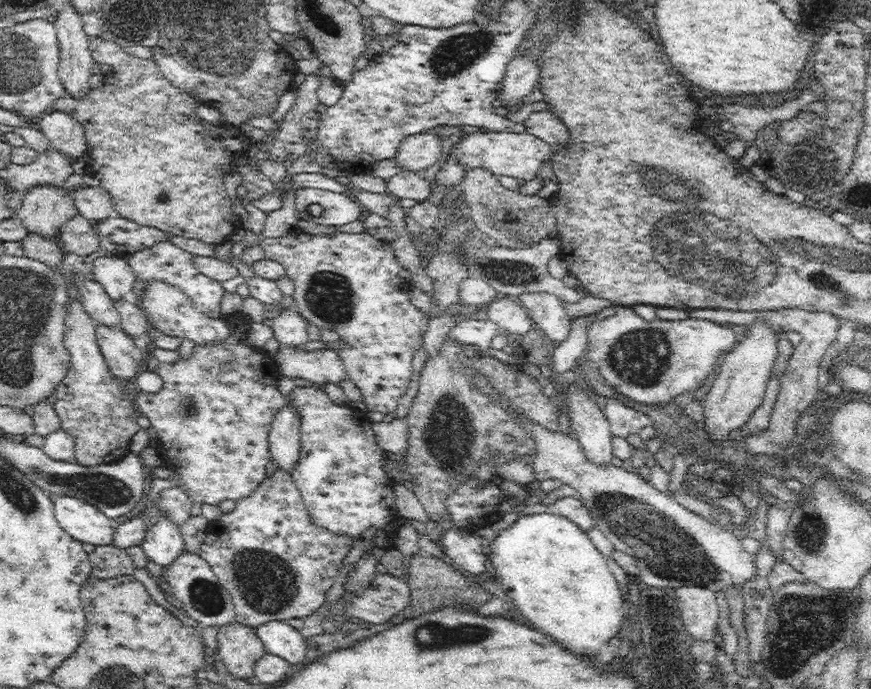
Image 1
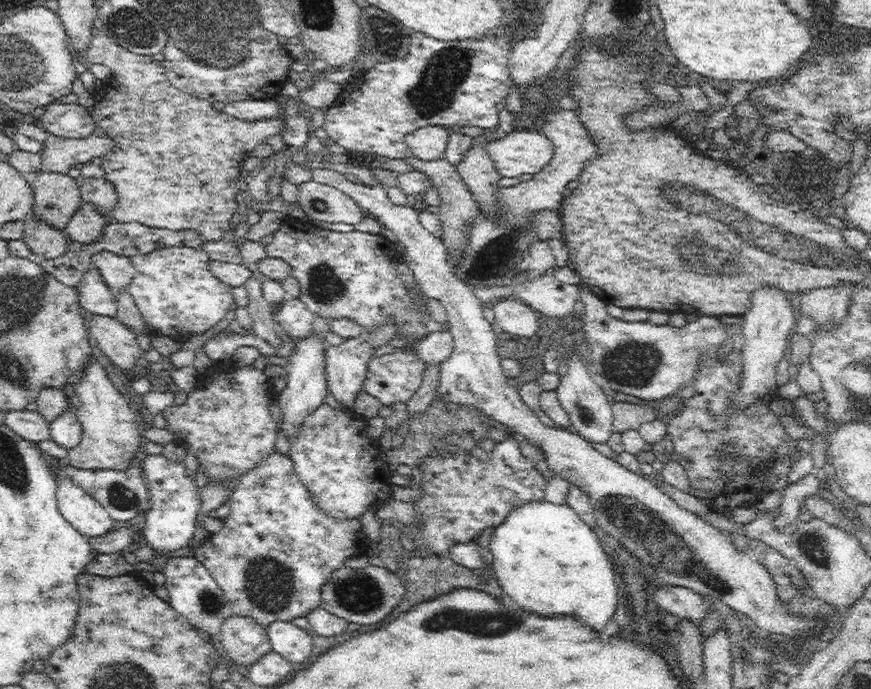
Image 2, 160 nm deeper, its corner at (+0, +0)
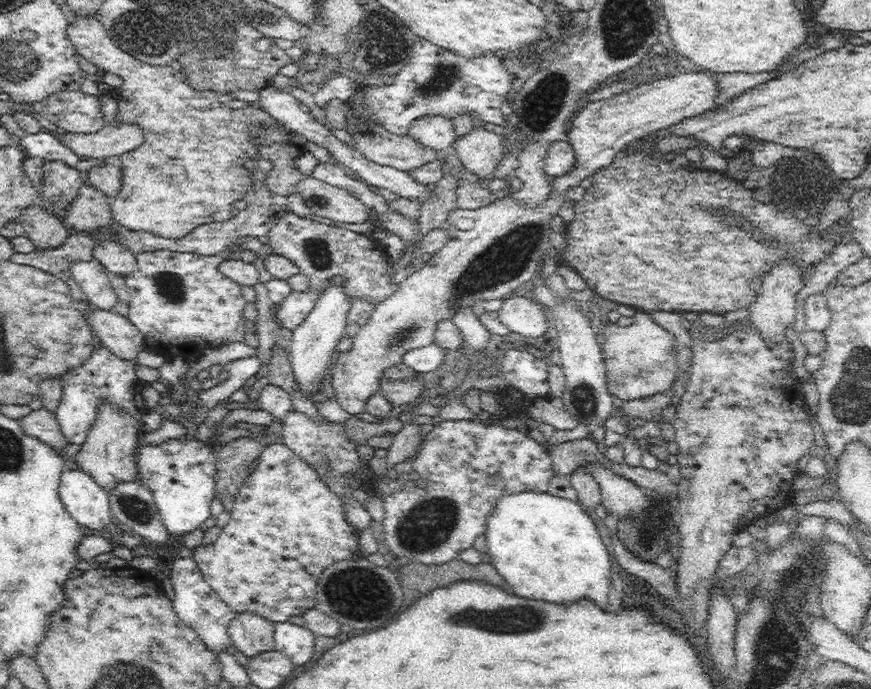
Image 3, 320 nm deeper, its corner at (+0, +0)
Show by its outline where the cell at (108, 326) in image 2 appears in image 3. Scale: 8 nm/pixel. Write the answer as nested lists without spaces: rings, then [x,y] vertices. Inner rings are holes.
[[[95,309],[86,316],[91,330],[102,344],[124,360],[136,360],[145,345],[144,337],[127,316]]]

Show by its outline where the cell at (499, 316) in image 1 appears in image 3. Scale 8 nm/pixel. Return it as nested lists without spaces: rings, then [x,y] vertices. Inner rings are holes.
[[[522,291],[503,298],[498,317],[510,332],[538,338],[547,331],[548,326],[542,309],[543,306],[531,298],[526,291]]]

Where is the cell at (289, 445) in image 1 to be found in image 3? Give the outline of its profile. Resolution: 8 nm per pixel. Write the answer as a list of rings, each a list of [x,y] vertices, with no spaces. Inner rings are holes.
[[[334,278],[326,286],[326,290],[315,296],[315,306],[310,315],[302,322],[302,325],[293,330],[293,336],[288,343],[287,352],[292,363],[292,371],[299,390],[308,399],[320,391],[322,385],[326,384],[324,378],[326,368],[330,364],[332,353],[336,344],[346,336],[344,330],[347,326],[348,312],[351,308],[351,300],[346,298],[342,291],[341,280]]]

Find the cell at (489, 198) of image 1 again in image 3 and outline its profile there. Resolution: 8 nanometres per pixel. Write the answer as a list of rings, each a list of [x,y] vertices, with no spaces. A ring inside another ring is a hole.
[[[483,124],[477,125],[464,136],[459,136],[450,149],[463,170],[475,181],[486,183],[492,179],[497,164],[503,158],[503,137],[486,131]]]

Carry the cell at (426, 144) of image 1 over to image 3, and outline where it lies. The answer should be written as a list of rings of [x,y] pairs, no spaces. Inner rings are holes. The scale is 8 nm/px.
[[[424,115],[417,118],[409,130],[422,147],[450,150],[456,142],[454,123],[450,118],[442,115]]]

